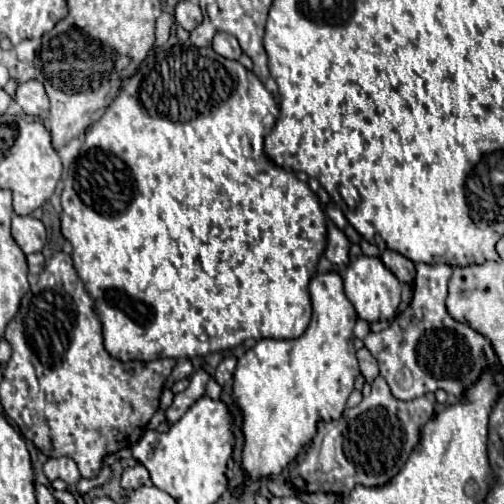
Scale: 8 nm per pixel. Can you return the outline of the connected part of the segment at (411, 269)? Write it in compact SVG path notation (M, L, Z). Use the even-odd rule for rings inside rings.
M387 249L380 258L385 267L401 281L401 285L413 281L413 277L415 277L415 265L407 257L401 257L399 253Z

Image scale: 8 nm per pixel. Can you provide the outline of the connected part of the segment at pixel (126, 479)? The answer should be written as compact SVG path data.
M141 463L135 465L135 467L127 467L123 477L121 477L121 487L125 491L133 491L133 489L139 489L139 487L149 485L149 483L151 483L149 481L149 473Z

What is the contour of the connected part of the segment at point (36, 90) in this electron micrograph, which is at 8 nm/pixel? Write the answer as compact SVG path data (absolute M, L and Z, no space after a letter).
M35 79L19 83L15 101L27 115L43 115L49 111L49 97L45 93L45 87Z

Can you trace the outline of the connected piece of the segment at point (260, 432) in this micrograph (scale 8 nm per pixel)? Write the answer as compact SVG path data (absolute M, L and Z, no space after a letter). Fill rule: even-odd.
M337 271L319 273L309 283L311 303L313 303L313 319L307 331L297 339L259 339L255 347L245 351L245 355L237 361L233 393L243 411L243 469L253 477L267 477L281 473L289 461L297 457L297 453L307 445L321 419L337 419L341 417L347 397L353 391L353 381L359 373L359 365L355 359L353 347L353 327L357 321L357 313L351 301L345 297L343 281Z

